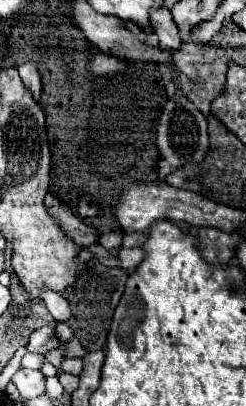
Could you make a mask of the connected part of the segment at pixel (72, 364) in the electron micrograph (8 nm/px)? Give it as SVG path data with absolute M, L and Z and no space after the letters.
M63 359L61 367L59 367L59 373L73 373L73 375L79 375L81 369L83 369L81 359Z

